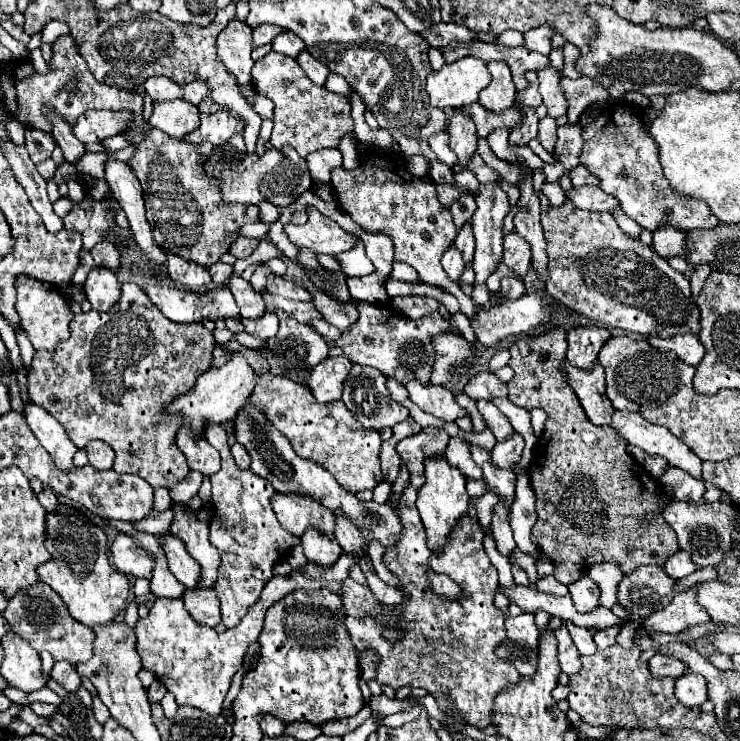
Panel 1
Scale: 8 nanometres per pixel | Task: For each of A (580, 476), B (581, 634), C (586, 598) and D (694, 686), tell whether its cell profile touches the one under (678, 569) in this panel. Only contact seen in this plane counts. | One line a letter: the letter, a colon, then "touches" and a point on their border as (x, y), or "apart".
A: touches (669, 557)
B: apart
C: apart
D: apart

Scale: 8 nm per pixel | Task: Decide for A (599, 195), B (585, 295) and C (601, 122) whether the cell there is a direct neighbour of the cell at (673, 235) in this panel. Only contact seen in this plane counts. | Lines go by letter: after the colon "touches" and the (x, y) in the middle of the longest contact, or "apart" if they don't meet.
A: apart
B: touches (658, 254)
C: touches (671, 227)

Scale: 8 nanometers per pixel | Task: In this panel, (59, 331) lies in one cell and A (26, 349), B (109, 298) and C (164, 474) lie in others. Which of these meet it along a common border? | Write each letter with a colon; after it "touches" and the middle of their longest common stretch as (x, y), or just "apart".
A: touches (28, 338)
B: apart
C: touches (61, 342)

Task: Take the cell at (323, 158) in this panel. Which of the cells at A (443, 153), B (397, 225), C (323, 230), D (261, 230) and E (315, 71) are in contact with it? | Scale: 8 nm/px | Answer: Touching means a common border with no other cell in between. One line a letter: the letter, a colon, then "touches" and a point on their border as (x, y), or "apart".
A: apart
B: touches (331, 172)
C: apart
D: apart
E: apart

